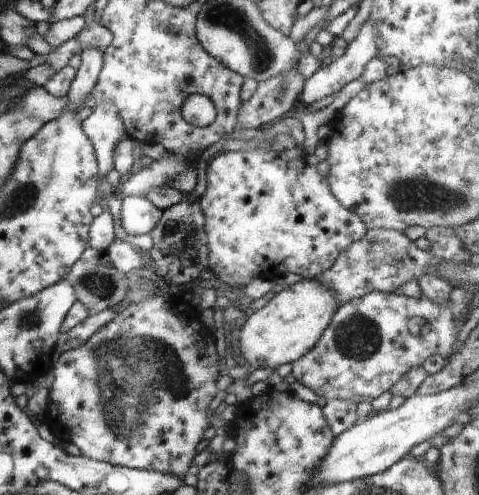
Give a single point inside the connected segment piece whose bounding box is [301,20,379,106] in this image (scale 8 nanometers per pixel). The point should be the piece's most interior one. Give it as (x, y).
(328, 80)

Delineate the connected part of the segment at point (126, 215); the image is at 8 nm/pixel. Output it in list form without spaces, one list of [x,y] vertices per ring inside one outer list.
[[[128,196],[122,201],[118,224],[132,236],[150,234],[162,214],[163,210],[146,196]]]

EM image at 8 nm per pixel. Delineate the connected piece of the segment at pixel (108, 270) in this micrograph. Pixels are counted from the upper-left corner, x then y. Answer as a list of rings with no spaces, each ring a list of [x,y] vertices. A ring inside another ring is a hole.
[[[90,245],[72,265],[72,268],[67,272],[66,278],[72,284],[72,288],[74,288],[76,300],[84,303],[84,306],[88,308],[89,315],[98,314],[106,310],[106,308],[112,308],[112,306],[120,304],[130,288],[127,274],[120,272],[120,270],[110,264],[106,250],[99,251]]]

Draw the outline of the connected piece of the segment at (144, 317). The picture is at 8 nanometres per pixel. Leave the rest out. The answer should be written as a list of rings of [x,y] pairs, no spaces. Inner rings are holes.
[[[147,288],[138,300],[134,301],[128,308],[121,310],[114,320],[111,320],[100,328],[98,332],[90,335],[90,338],[80,344],[74,350],[62,352],[57,362],[54,363],[54,381],[48,391],[48,400],[46,410],[44,410],[43,420],[48,428],[54,434],[56,441],[64,441],[66,443],[78,446],[78,450],[89,459],[99,460],[113,464],[116,466],[128,467],[131,469],[144,469],[147,471],[158,471],[162,474],[173,474],[174,476],[183,478],[188,472],[188,468],[192,466],[192,460],[197,455],[196,446],[204,439],[208,428],[208,405],[214,400],[219,390],[216,388],[216,380],[218,380],[218,360],[216,353],[216,335],[200,320],[199,313],[190,302],[182,300],[183,293],[163,292],[160,289],[152,290]]]

